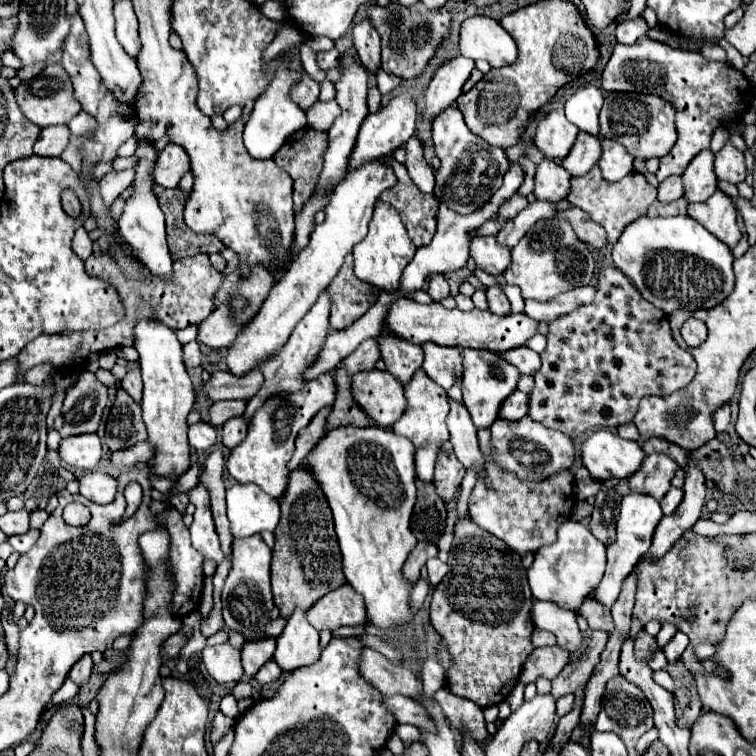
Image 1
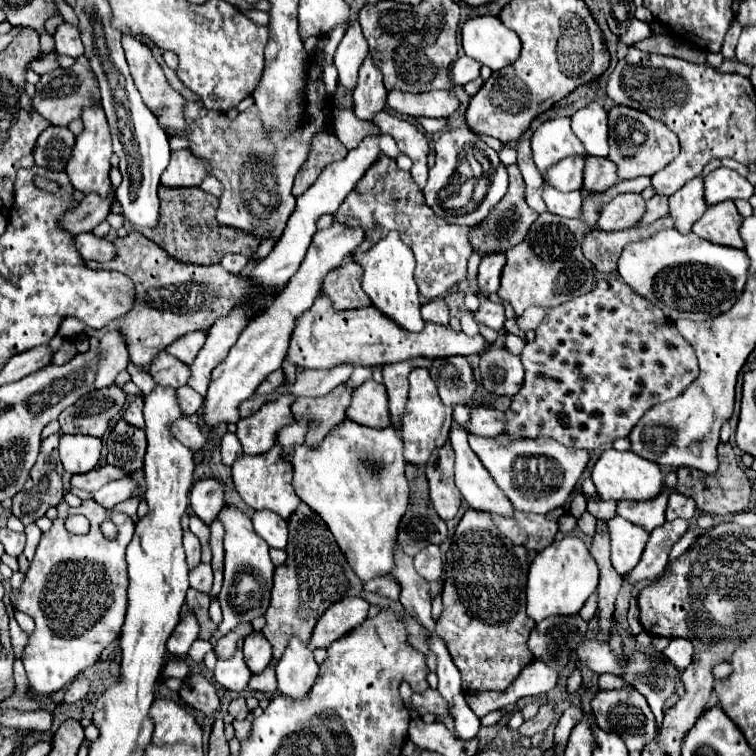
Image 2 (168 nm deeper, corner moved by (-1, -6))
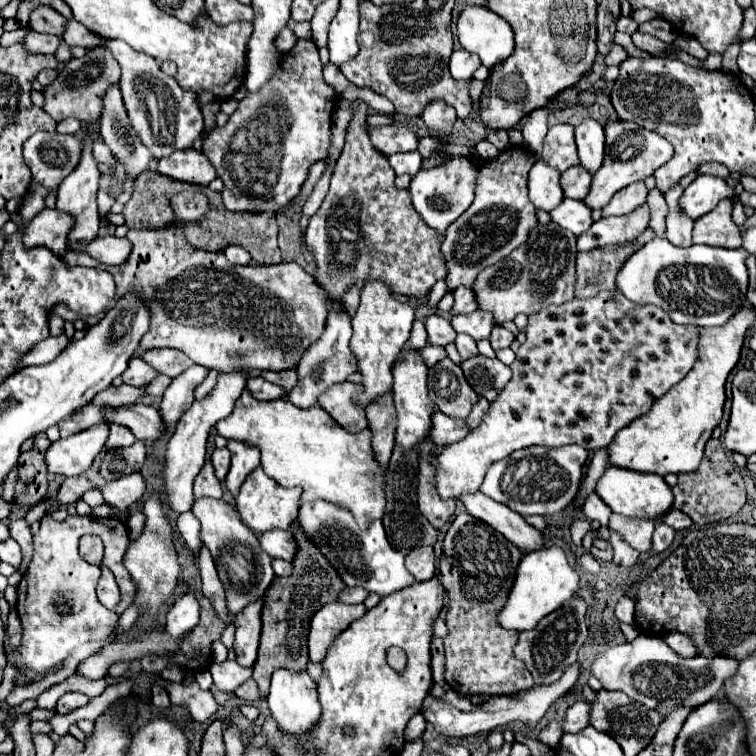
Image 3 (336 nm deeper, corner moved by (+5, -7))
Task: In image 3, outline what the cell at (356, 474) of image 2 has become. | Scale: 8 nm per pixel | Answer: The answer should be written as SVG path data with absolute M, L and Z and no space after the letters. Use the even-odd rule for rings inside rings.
M244 388L232 414L216 422L216 432L226 440L258 448L262 468L272 480L284 488L300 486L304 490L302 504L318 498L342 504L354 512L360 528L366 528L370 520L384 516L384 470L374 460L370 430L350 434L320 406L296 408L288 398L260 402Z

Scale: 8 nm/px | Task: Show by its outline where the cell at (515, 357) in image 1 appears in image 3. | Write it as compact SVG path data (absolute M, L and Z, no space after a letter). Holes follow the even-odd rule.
M474 356L470 360L464 360L462 364L464 376L468 380L468 384L472 386L472 390L486 398L488 402L494 400L494 396L508 384L510 380L510 368L506 364L502 364L498 358L490 360L486 356Z

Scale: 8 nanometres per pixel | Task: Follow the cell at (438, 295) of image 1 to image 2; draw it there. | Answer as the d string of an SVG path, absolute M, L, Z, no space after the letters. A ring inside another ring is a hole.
M436 297L436 299L428 301L428 303L424 303L422 305L422 317L424 317L424 321L432 319L436 323L446 325L448 323L448 305L446 305L446 301L442 297Z

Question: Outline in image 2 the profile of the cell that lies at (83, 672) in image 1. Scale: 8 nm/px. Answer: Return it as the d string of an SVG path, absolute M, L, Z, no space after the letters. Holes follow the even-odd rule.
M74 681L66 691L64 691L64 703L74 703L74 701L80 701L88 695L90 691L90 685L88 681Z

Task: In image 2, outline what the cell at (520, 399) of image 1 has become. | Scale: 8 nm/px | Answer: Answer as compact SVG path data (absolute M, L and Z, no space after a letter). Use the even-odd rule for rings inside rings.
M480 407L480 411L470 411L468 431L480 437L498 437L506 429L506 411L494 407Z

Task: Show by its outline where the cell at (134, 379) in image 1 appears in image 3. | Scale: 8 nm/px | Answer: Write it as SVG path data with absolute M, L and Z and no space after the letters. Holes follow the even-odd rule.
M112 424L110 426L110 438L106 442L106 450L126 448L126 446L132 446L134 442L136 442L136 438L134 438L134 434L128 428L122 428L118 424Z

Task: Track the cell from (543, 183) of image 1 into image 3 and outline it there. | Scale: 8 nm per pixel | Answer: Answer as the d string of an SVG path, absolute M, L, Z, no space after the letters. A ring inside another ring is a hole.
M564 198L562 204L554 208L554 212L550 212L550 216L556 224L560 224L562 228L570 230L576 236L586 232L594 222L590 210L580 200L570 200L570 198Z

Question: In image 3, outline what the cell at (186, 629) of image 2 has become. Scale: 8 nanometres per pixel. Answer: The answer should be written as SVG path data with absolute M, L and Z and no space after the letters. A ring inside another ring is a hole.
M184 592L168 610L166 632L172 636L182 636L190 632L200 620L200 606L194 592Z

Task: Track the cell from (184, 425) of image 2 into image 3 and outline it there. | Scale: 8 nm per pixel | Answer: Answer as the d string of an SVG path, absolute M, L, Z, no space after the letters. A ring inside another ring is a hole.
M130 404L122 408L104 408L102 416L108 424L120 424L126 426L138 440L144 440L146 444L164 440L166 428L162 426L162 416L156 408L146 404Z

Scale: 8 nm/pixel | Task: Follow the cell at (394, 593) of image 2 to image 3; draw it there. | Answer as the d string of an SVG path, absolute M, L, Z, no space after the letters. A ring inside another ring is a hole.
M344 588L338 594L338 602L344 602L344 604L360 604L360 602L364 602L366 596L368 596L368 592L364 588Z

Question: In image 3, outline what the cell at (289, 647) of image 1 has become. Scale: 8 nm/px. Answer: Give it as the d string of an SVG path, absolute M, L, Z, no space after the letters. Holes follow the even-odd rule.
M284 668L274 672L270 694L268 694L266 702L270 708L270 716L276 720L278 728L286 734L292 734L292 736L300 736L300 734L310 732L322 716L316 684L308 676L308 672L286 672Z

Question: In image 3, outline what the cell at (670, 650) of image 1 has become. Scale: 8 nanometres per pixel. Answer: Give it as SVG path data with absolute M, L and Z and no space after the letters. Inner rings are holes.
M668 632L666 634L666 644L670 644L670 648L674 648L674 652L678 652L678 656L696 656L696 644L692 642L692 638L688 634L682 632Z

